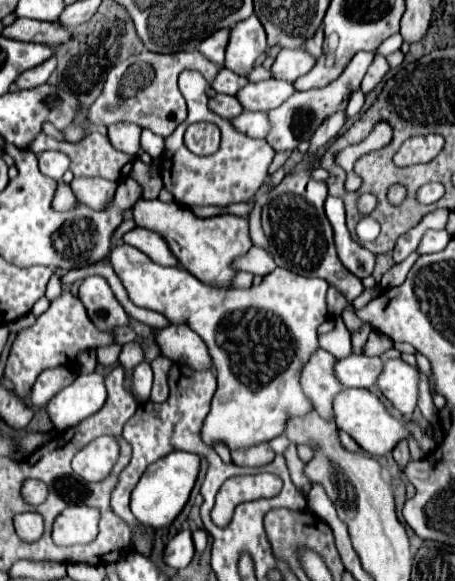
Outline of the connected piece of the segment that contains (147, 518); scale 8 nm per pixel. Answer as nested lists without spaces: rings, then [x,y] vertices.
[[[175,450],[175,452],[159,458],[145,470],[141,480],[137,482],[137,486],[131,494],[131,512],[135,514],[135,518],[139,522],[143,522],[147,526],[153,526],[153,528],[169,526],[177,518],[177,514],[183,510],[183,506],[191,494],[191,488],[197,480],[197,474],[199,474],[199,456],[197,454]]]

